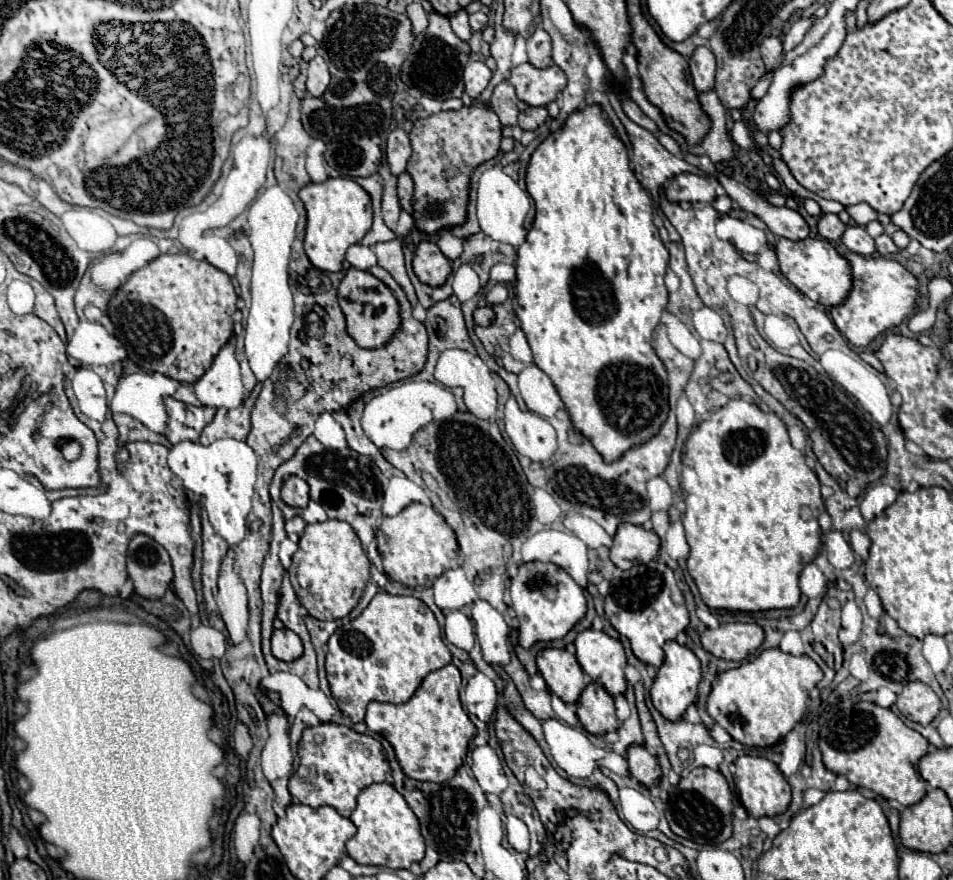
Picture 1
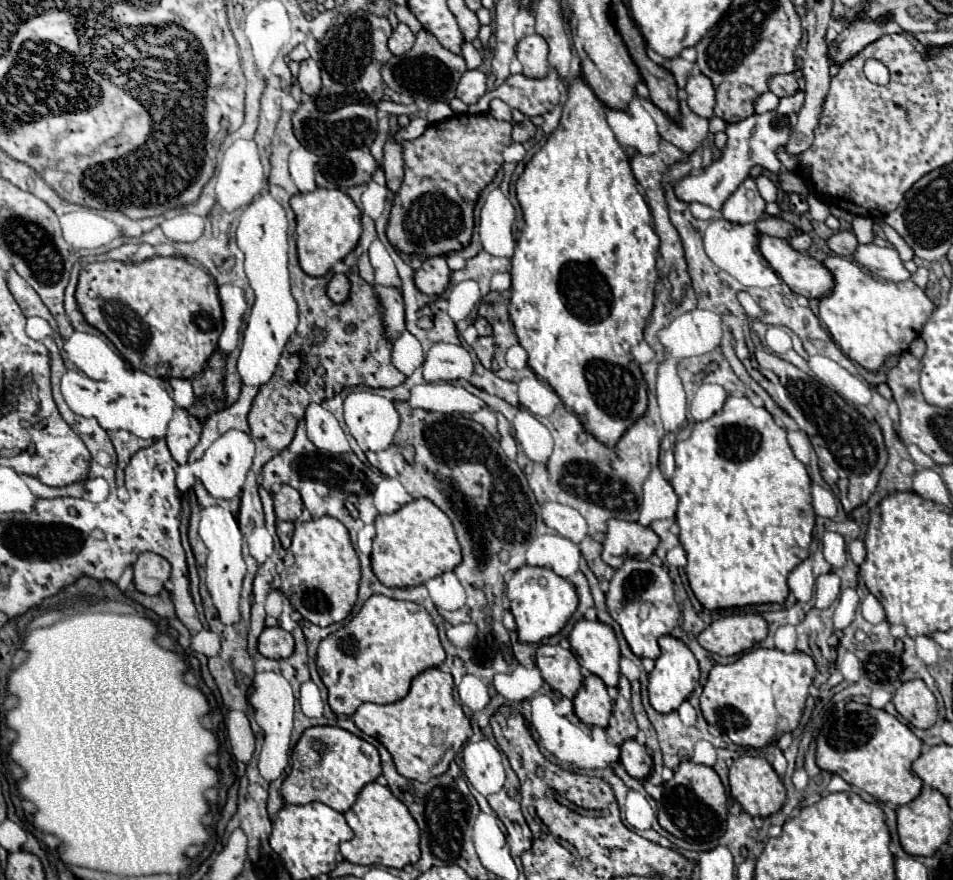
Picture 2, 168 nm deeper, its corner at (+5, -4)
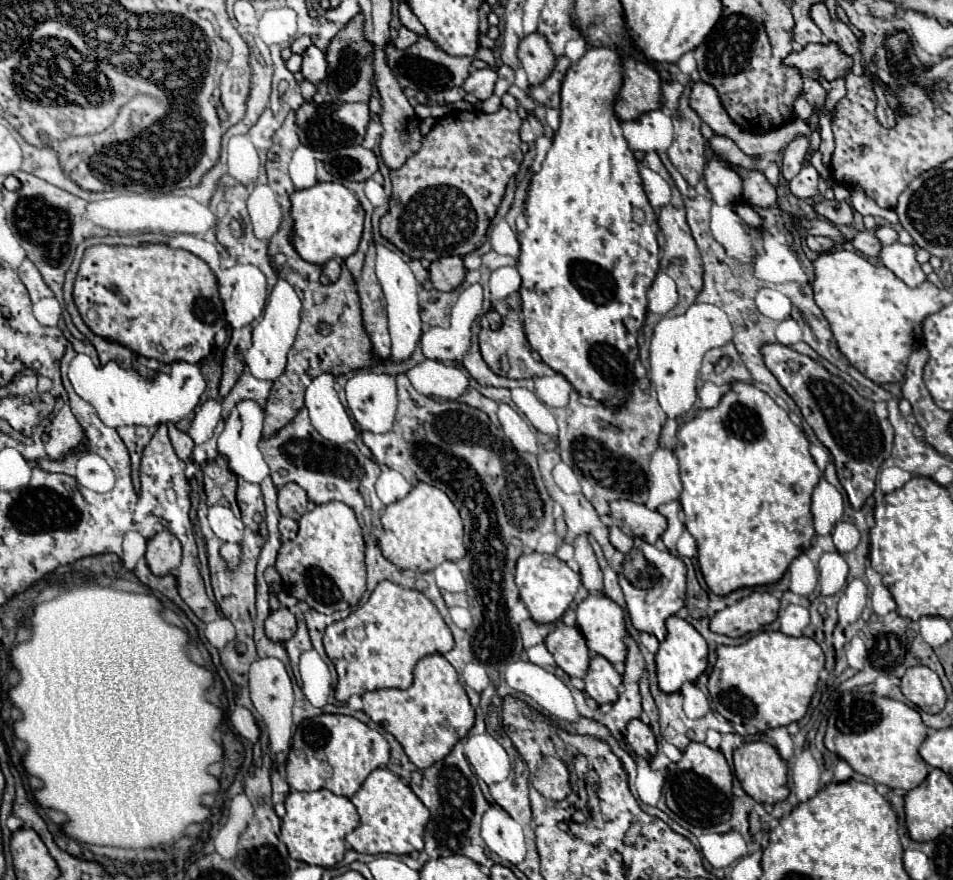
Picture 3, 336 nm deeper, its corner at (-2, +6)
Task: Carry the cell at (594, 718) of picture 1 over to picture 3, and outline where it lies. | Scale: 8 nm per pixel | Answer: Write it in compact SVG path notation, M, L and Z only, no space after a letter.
M591 656L591 664L585 676L585 694L591 696L599 706L611 704L617 700L617 688L621 684L621 674L613 668L613 664L599 656Z

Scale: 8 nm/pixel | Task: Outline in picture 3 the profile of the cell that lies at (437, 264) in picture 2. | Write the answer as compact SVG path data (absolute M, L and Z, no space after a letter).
M459 256L441 258L429 266L431 284L439 292L451 292L457 286L461 286L461 282L465 280L465 274L467 274L467 270L465 270L463 260Z

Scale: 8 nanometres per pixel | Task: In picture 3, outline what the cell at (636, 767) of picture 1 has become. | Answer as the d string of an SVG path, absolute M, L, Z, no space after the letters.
M631 720L627 726L627 734L625 734L625 742L627 746L641 758L651 760L657 754L657 742L655 736L651 732L651 728L647 724L643 724L641 720Z

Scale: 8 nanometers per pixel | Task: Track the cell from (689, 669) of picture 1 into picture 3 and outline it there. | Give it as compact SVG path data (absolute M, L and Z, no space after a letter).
M669 616L665 624L667 624L667 636L655 654L655 662L657 662L659 688L671 694L679 692L685 682L695 682L703 674L703 670L707 668L707 642L687 620L679 616Z

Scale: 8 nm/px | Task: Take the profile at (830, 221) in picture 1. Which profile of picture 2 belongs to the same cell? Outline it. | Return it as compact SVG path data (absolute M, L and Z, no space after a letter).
M836 232L826 240L826 244L838 256L852 256L852 252L856 250L858 240L856 240L856 236L852 232Z

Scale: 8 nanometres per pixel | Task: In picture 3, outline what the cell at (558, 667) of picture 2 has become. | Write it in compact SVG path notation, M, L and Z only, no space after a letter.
M557 626L545 638L545 646L555 656L555 664L563 668L565 674L579 678L585 676L589 668L589 650L577 626Z

